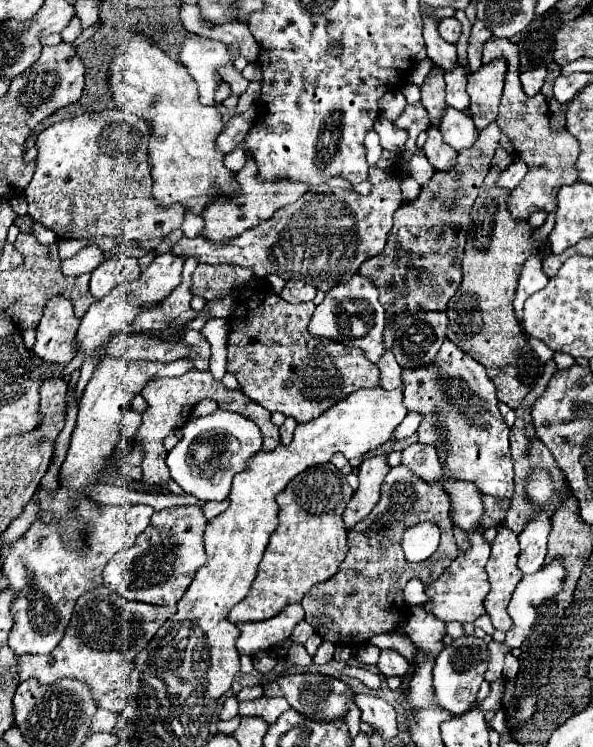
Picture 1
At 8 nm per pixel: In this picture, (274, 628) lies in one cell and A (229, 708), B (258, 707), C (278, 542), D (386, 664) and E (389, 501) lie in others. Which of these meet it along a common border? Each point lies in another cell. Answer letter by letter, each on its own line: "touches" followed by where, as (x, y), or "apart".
A: apart
B: apart
C: touches (269, 618)
D: apart
E: touches (303, 610)

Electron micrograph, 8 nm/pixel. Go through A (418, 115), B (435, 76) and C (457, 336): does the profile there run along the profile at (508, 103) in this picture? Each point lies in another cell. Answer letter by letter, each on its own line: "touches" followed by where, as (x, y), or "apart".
A: apart
B: apart
C: touches (510, 211)

